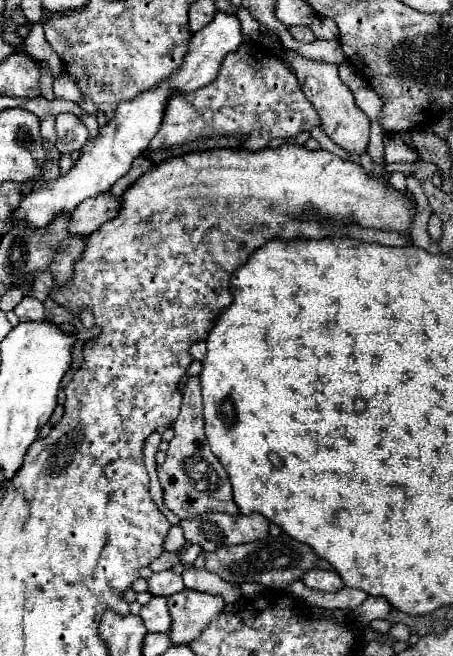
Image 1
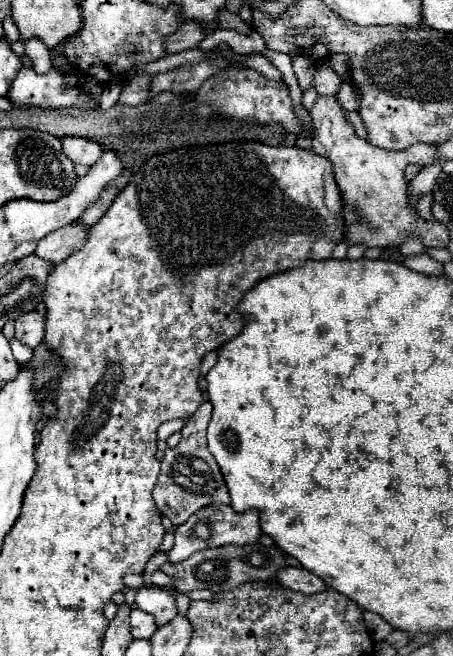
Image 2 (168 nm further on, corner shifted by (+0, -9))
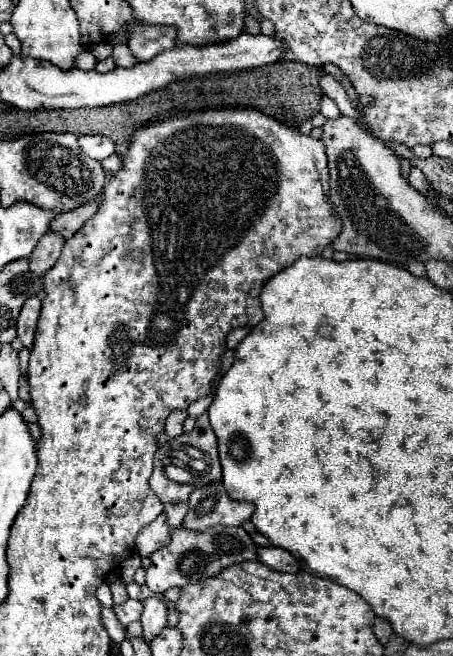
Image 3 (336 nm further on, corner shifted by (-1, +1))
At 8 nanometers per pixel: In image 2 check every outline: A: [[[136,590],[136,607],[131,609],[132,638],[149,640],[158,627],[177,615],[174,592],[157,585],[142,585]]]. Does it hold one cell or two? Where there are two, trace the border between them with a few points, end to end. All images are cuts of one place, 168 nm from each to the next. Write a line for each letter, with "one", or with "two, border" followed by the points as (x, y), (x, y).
A: two, border (136, 607), (149, 612), (155, 618), (155, 623), (158, 626)

